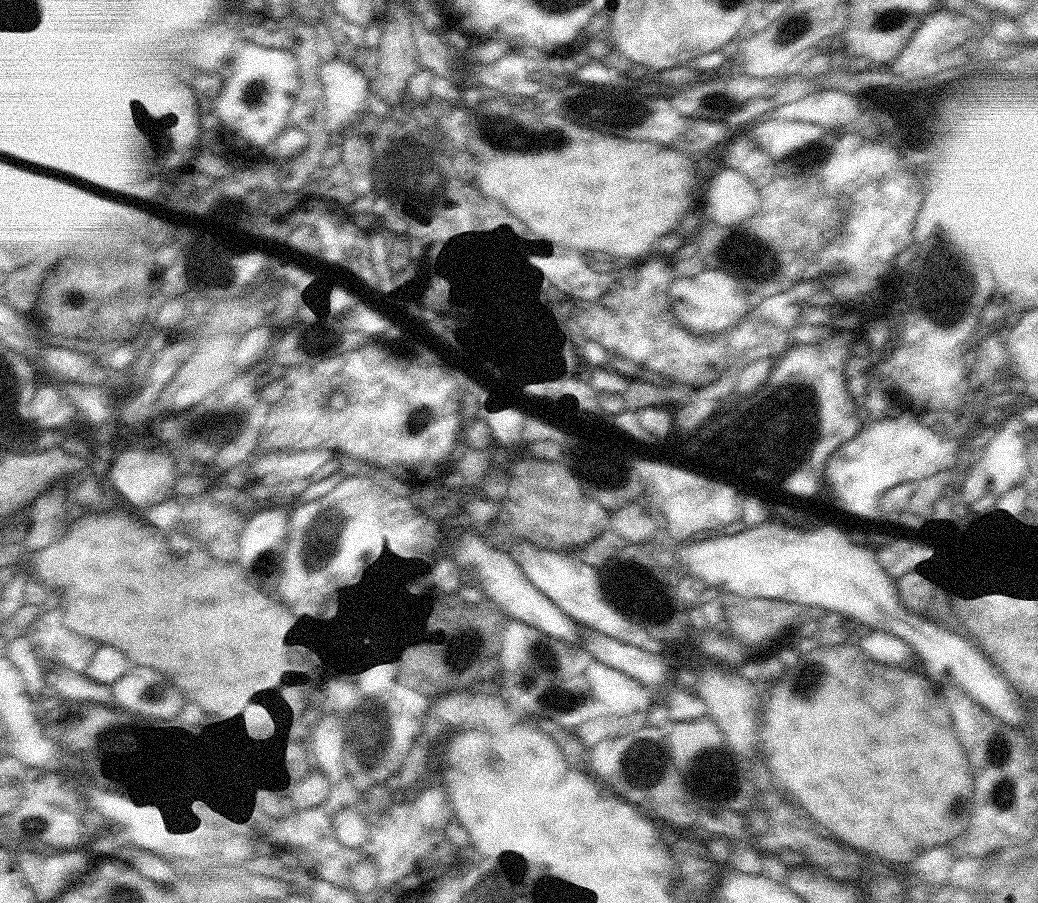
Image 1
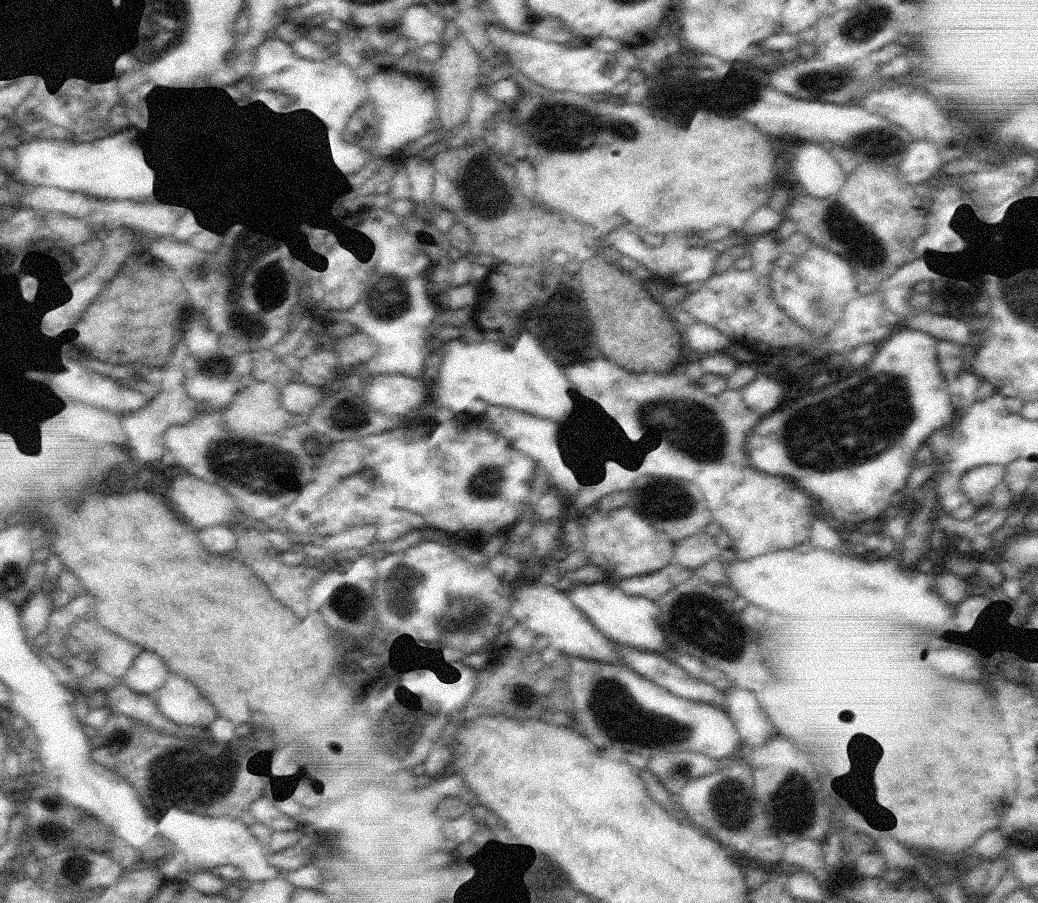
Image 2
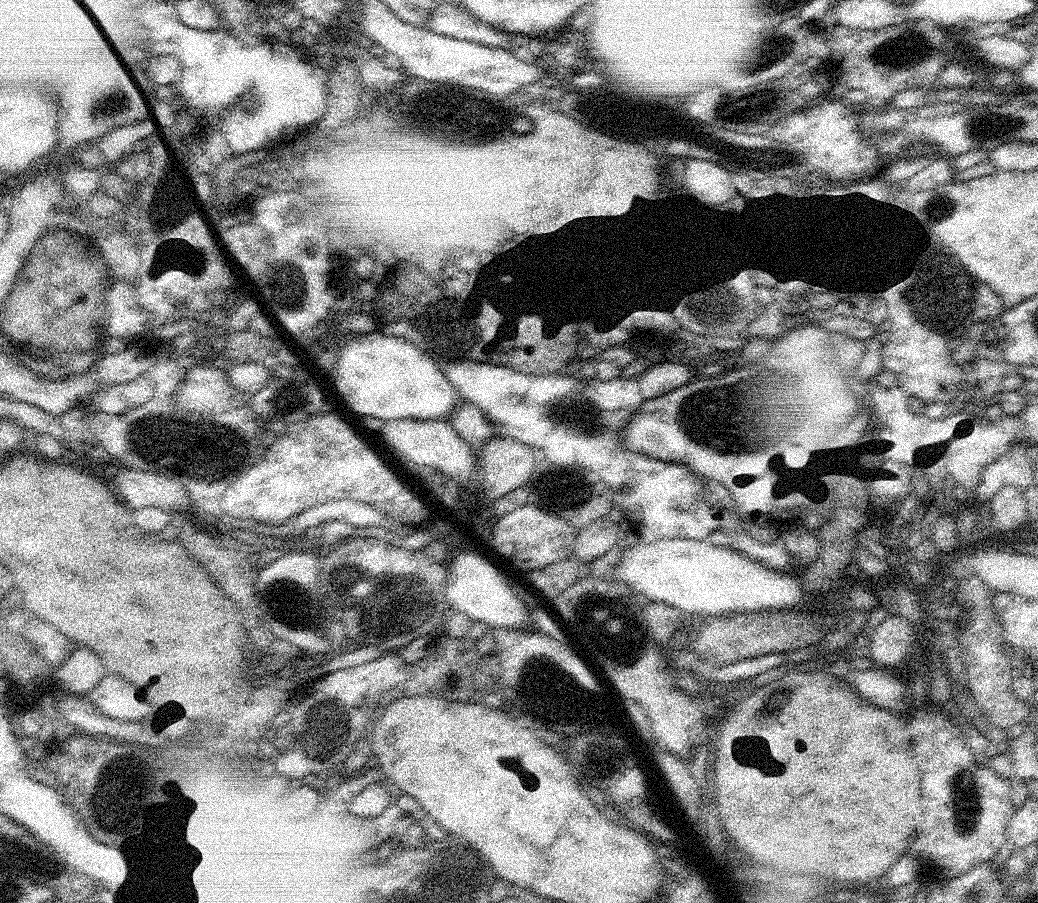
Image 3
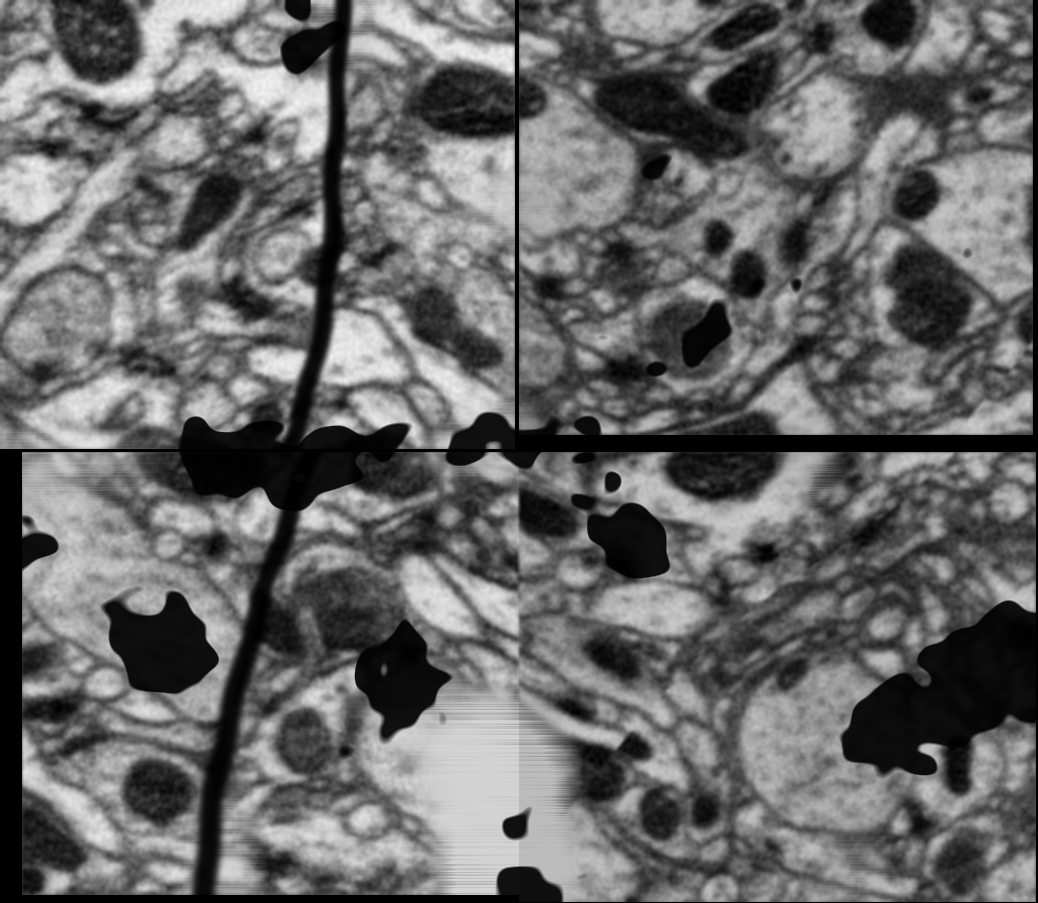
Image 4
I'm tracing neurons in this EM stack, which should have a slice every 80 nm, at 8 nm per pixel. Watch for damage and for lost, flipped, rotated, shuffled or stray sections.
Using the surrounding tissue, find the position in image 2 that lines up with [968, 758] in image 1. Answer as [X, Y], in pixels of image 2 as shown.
[1015, 757]

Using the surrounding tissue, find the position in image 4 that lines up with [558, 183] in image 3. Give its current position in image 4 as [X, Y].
[556, 174]

